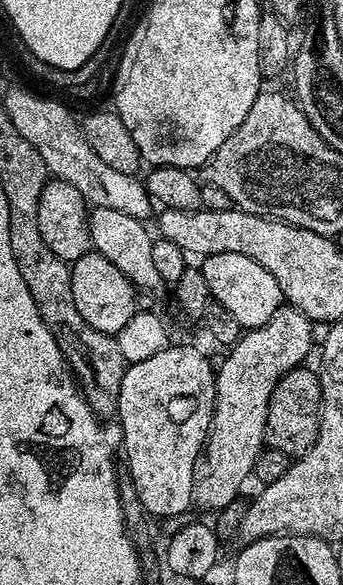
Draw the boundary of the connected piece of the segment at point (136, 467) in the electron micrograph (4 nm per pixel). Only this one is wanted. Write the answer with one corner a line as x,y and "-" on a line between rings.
178,344
167,346
165,352
157,352
150,360
128,365
121,380
117,425
121,431
122,453
127,453
126,473
131,475
131,483
148,515
175,518
192,509
195,464
206,447
215,411
215,375
213,362
211,366
197,347

